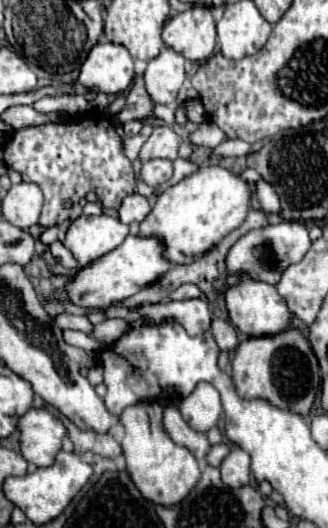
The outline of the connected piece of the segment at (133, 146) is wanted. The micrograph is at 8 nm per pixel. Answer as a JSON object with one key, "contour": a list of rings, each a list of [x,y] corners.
{"contour":[[[143,124],[141,132],[137,136],[133,136],[133,138],[127,138],[127,136],[121,134],[123,148],[125,148],[125,154],[127,154],[129,160],[135,160],[139,156],[139,148],[145,144],[145,140],[151,136],[151,132],[153,132],[153,126],[151,124]]]}

